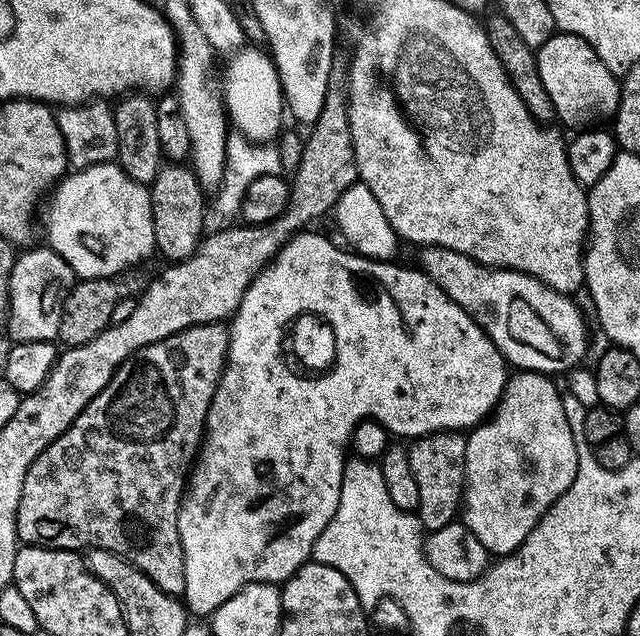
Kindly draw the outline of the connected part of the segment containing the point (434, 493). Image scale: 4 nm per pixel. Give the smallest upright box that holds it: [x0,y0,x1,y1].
[407,431,466,530]

